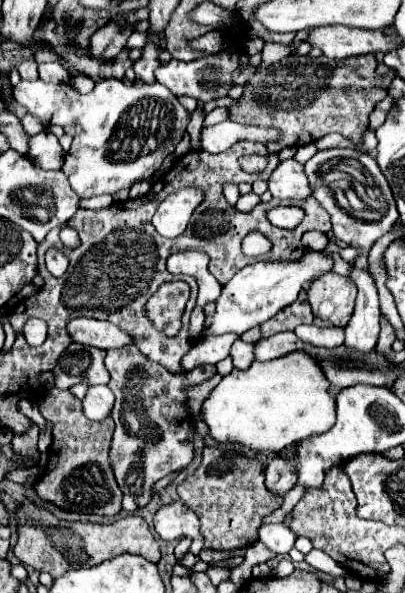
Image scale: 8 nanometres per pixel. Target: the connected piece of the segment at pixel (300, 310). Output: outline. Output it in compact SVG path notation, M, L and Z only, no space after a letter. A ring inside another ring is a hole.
M302 290L298 294L298 300L292 306L286 306L284 310L280 310L260 328L262 328L262 336L268 338L268 336L274 336L274 334L280 334L286 330L294 330L300 324L312 324L312 320L314 320L314 316L312 316L312 310L306 300L306 290Z

